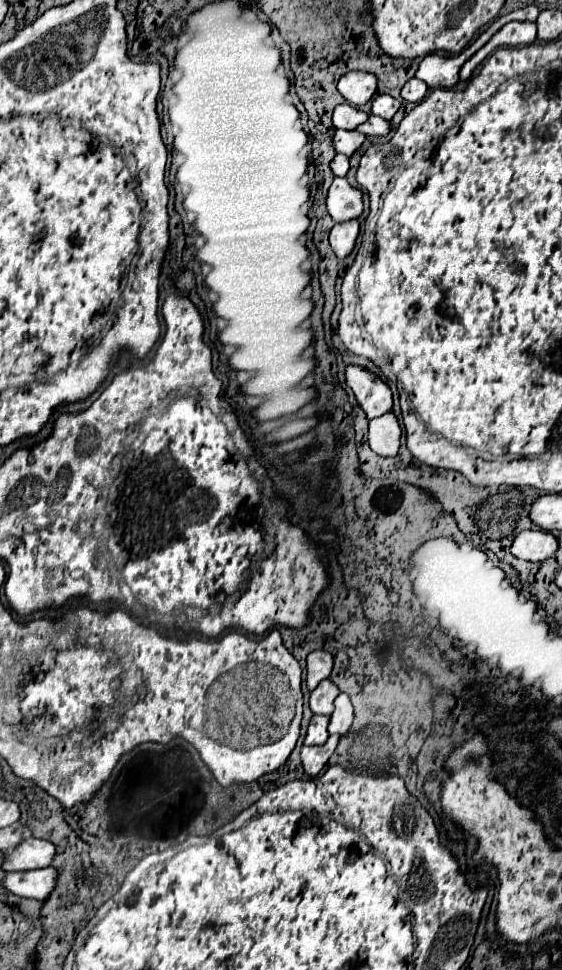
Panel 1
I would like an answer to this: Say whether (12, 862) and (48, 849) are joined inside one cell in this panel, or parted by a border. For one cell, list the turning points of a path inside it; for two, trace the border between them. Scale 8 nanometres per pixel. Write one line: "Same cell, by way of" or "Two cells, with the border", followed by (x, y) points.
Same cell, by way of (30, 854)

